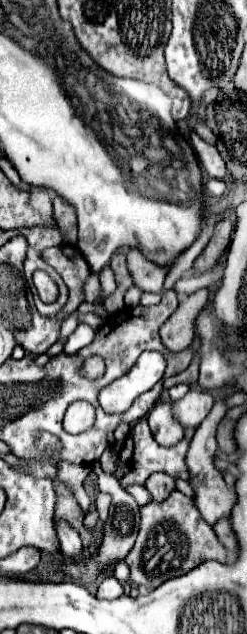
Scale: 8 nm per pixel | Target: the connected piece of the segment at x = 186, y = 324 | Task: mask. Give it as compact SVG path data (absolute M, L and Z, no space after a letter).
M197 290L185 302L181 302L179 308L161 326L159 330L161 342L169 352L177 354L187 346L191 346L195 338L195 318L205 308L207 300L209 300L209 290Z

